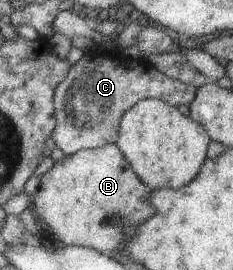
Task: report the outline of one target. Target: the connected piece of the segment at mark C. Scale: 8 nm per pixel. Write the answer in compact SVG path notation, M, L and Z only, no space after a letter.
M83 52L82 57L69 65L67 74L65 78L57 86L55 86L54 95L53 95L53 106L54 106L54 117L56 118L56 125L52 132L52 137L56 147L61 150L61 152L65 156L73 155L74 152L77 152L81 149L98 149L102 146L109 145L110 143L115 143L117 137L119 136L119 121L124 112L127 112L139 99L157 99L163 102L166 102L169 106L178 107L181 104L189 104L194 97L194 92L196 91L196 87L173 80L164 74L161 74L151 63L145 61L144 59L134 58L129 64L125 64L125 62L121 62L121 60L113 60L113 57L121 57L113 56L113 53L105 54L105 52L99 54L95 53L95 56L91 56L90 52Z

